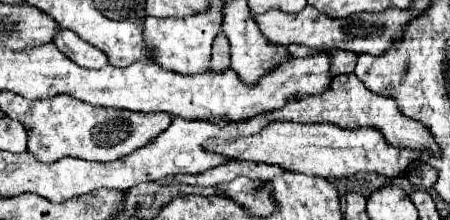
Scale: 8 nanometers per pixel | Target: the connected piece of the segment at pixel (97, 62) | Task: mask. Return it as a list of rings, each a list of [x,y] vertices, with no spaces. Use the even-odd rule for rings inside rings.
[[[58,29],[54,35],[54,43],[56,47],[68,57],[72,59],[76,65],[86,67],[86,69],[100,69],[104,65],[108,65],[106,55],[92,47],[90,43],[86,43],[84,39],[80,39],[74,31],[70,29]]]

